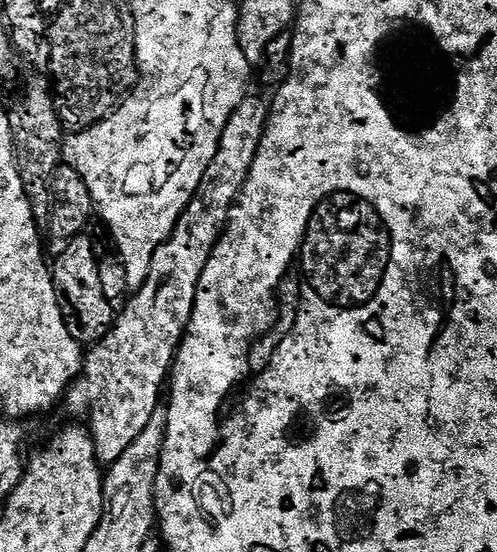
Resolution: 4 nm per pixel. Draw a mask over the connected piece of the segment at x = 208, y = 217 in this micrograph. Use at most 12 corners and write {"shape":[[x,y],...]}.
{"shape":[[249,94],[66,393],[107,466],[150,426],[266,130]]}

